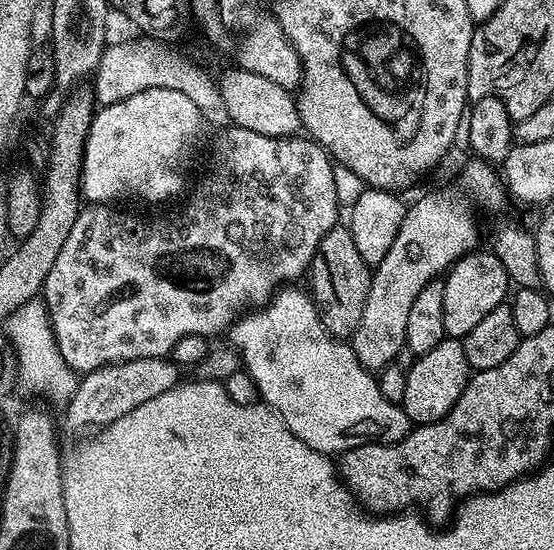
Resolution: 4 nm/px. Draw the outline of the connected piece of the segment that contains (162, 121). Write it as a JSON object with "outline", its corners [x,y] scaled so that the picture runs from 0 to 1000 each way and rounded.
{"outline":[[[264,162],[256,169],[242,169],[242,176],[182,193],[166,211],[152,265],[144,324],[150,360],[166,373],[202,373],[208,362],[224,362],[229,355],[262,362],[267,369],[296,369],[316,355],[330,356],[341,338],[339,309],[361,267],[368,231],[372,218],[357,191],[350,191],[336,169],[321,169],[321,162]]]}

